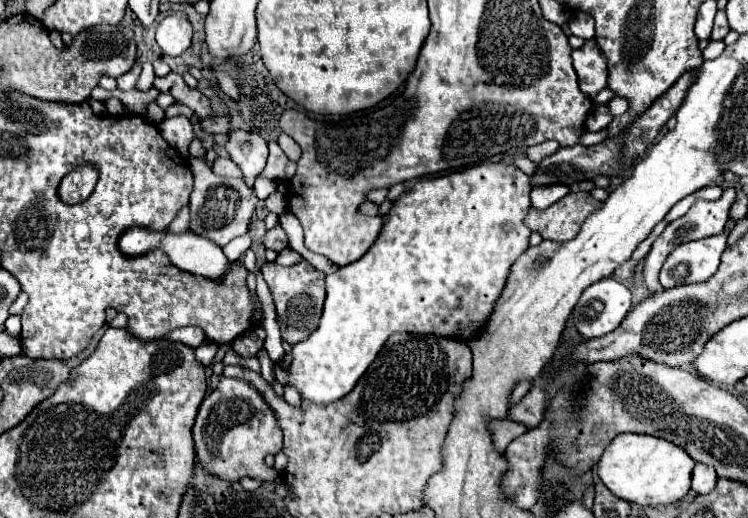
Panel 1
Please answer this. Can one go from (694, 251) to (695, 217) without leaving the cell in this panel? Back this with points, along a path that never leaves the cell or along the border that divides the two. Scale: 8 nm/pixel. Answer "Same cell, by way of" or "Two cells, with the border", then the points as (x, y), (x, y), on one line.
Two cells, with the border (665, 289), (660, 284), (659, 273), (664, 262), (666, 262), (670, 254), (678, 246), (686, 244), (686, 242), (714, 237), (724, 231)

